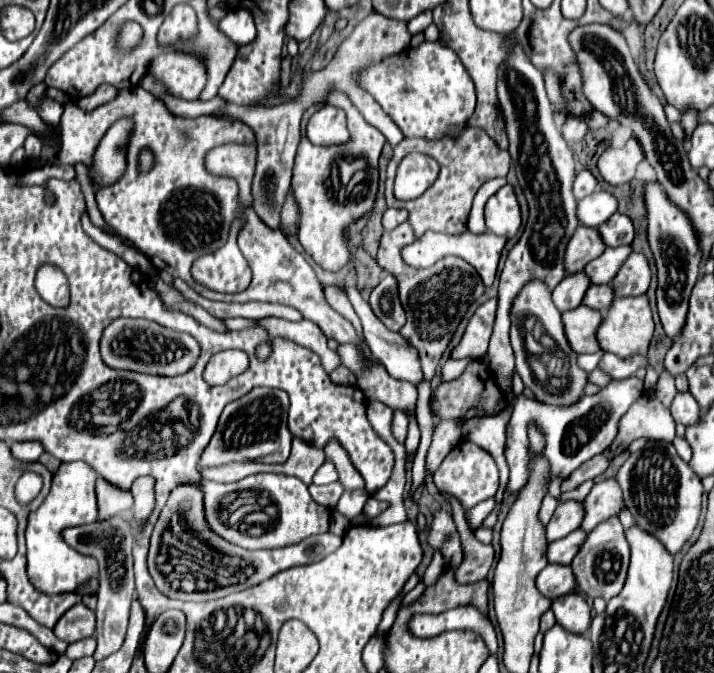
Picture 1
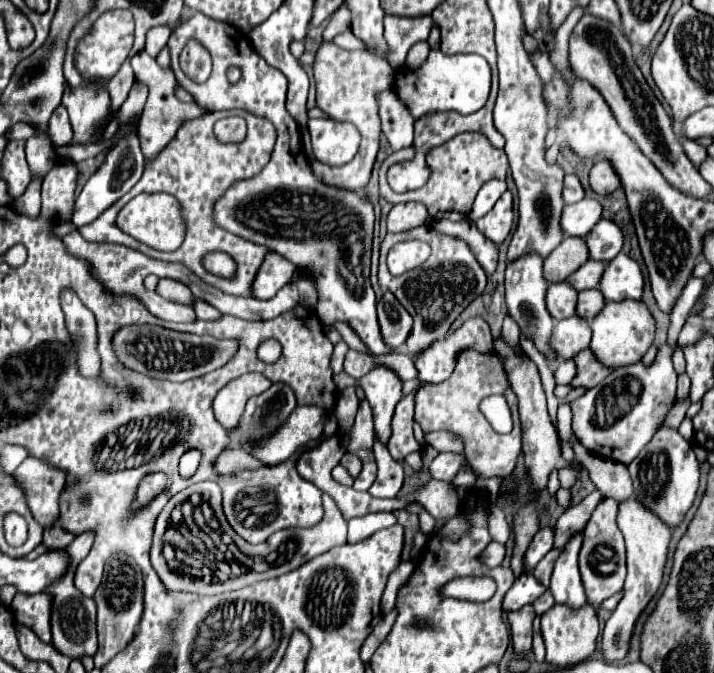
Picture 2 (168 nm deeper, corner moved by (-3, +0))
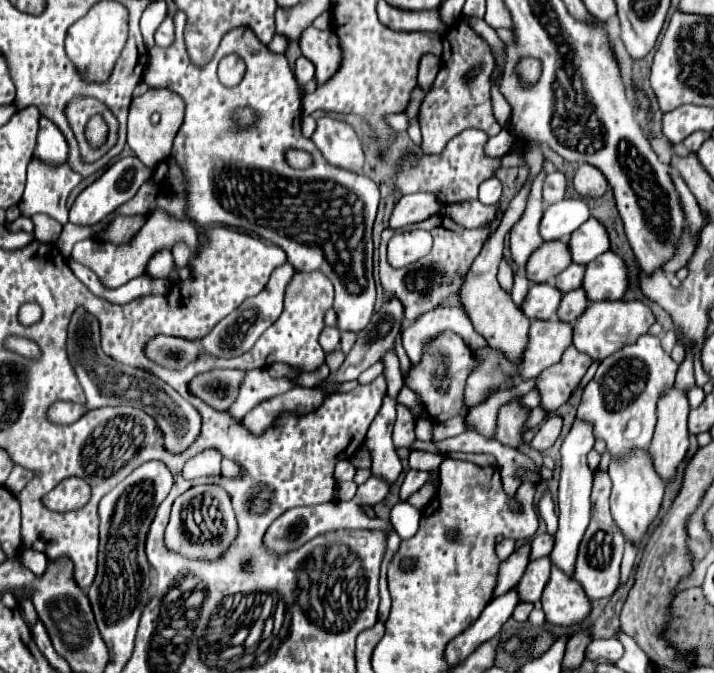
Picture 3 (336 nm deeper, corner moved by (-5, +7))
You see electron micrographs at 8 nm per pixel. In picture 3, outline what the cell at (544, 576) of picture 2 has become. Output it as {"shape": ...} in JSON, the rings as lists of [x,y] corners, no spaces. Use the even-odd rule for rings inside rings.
{"shape":[[[539,558],[535,562],[529,562],[523,578],[517,582],[517,594],[521,596],[521,602],[539,602],[541,592],[549,580],[549,570],[551,570],[551,560]]]}

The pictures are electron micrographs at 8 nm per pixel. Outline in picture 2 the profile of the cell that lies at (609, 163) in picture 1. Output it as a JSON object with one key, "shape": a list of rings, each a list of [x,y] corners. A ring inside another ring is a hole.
{"shape":[[[597,159],[595,161],[589,179],[591,179],[593,191],[597,191],[599,195],[609,195],[609,193],[613,193],[615,189],[621,187],[619,175],[615,175],[615,169],[611,169],[607,159]]]}

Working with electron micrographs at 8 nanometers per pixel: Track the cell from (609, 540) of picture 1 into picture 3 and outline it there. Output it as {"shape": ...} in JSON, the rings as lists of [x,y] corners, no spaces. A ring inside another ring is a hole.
{"shape":[[[595,468],[593,492],[591,492],[591,502],[593,502],[591,520],[589,520],[589,528],[585,530],[585,536],[579,544],[579,554],[577,554],[577,562],[575,562],[575,580],[583,586],[589,600],[609,598],[619,586],[619,566],[621,566],[621,558],[623,558],[625,538],[623,538],[621,530],[617,528],[615,520],[611,518],[609,494],[611,494],[611,480],[609,480],[607,470]]]}

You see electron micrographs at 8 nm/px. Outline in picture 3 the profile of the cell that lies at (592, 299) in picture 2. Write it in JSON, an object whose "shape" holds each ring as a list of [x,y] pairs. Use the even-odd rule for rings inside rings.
{"shape":[[[581,288],[573,290],[573,292],[567,292],[563,298],[561,298],[561,304],[559,304],[559,310],[557,310],[557,318],[561,322],[567,322],[567,324],[573,324],[573,320],[577,320],[585,308],[587,308],[587,298],[585,298],[585,292]]]}

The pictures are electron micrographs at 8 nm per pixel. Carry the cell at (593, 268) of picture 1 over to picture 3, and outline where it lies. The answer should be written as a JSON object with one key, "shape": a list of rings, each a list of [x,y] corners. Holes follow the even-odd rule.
{"shape":[[[571,264],[567,266],[557,278],[555,278],[555,286],[557,290],[561,290],[563,294],[575,290],[581,286],[581,280],[583,280],[583,274],[585,274],[585,266],[581,264]]]}

